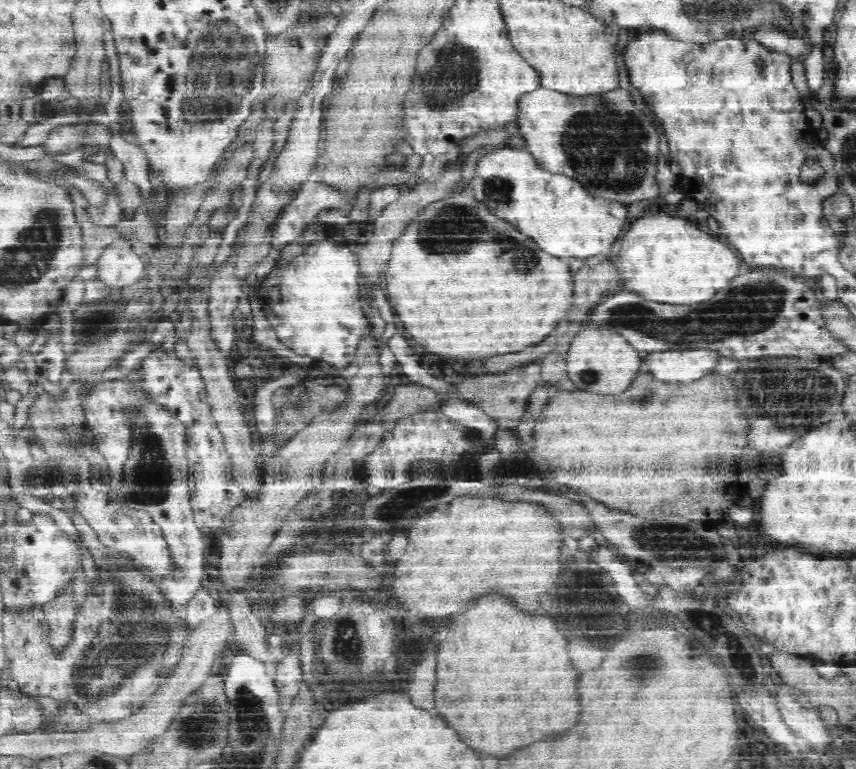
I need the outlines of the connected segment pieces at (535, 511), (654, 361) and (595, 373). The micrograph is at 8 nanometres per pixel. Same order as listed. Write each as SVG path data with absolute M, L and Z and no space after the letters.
M456 496L444 510L432 510L414 520L412 530L408 532L408 550L396 562L396 578L392 582L396 596L406 602L408 608L416 608L424 616L452 614L460 610L460 604L466 600L478 594L490 594L490 590L516 598L522 594L522 610L536 610L540 606L540 594L550 590L556 578L560 578L560 548L564 546L564 540L558 530L562 528L558 520L554 518L554 512L538 502Z
M694 346L686 350L670 348L670 350L652 351L648 353L645 362L648 364L648 370L662 381L690 382L713 372L720 358L722 355L717 350Z
M588 324L586 328L582 328L580 334L576 334L576 338L572 340L572 346L566 349L566 353L569 379L578 389L598 392L598 394L622 392L641 372L640 351L634 350L631 341L626 340L608 324L606 326Z

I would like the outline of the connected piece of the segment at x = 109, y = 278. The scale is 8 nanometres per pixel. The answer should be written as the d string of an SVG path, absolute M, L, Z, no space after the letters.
M123 240L109 245L104 250L106 254L95 262L100 264L100 278L106 280L106 284L120 289L136 284L142 276L146 276L146 266L140 258L140 251L134 248L134 243Z

